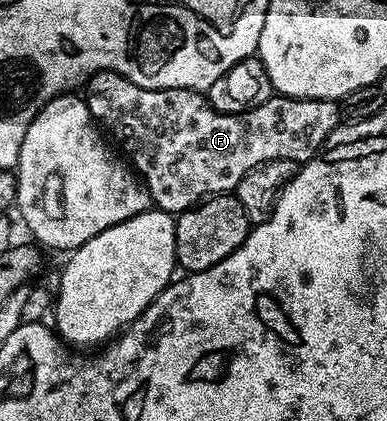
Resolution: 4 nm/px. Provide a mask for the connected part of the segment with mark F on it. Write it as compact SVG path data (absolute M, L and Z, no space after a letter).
M96 72L86 81L86 88L85 99L96 124L105 129L106 135L118 145L121 152L123 147L122 155L149 190L152 205L160 212L172 214L194 208L206 197L234 193L241 178L265 162L292 160L297 166L306 164L319 153L329 134L333 134L333 130L341 123L340 105L333 100L271 94L252 104L246 112L225 114L216 110L202 92L188 88L142 88L124 76L118 76L116 72Z

